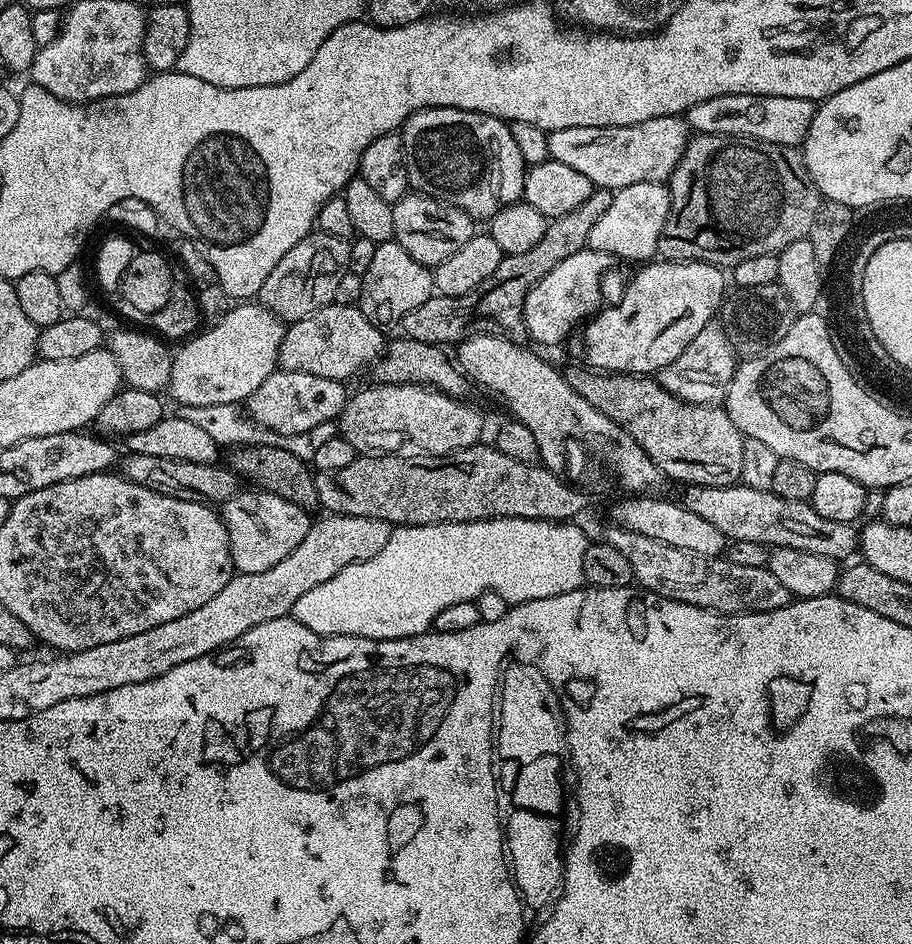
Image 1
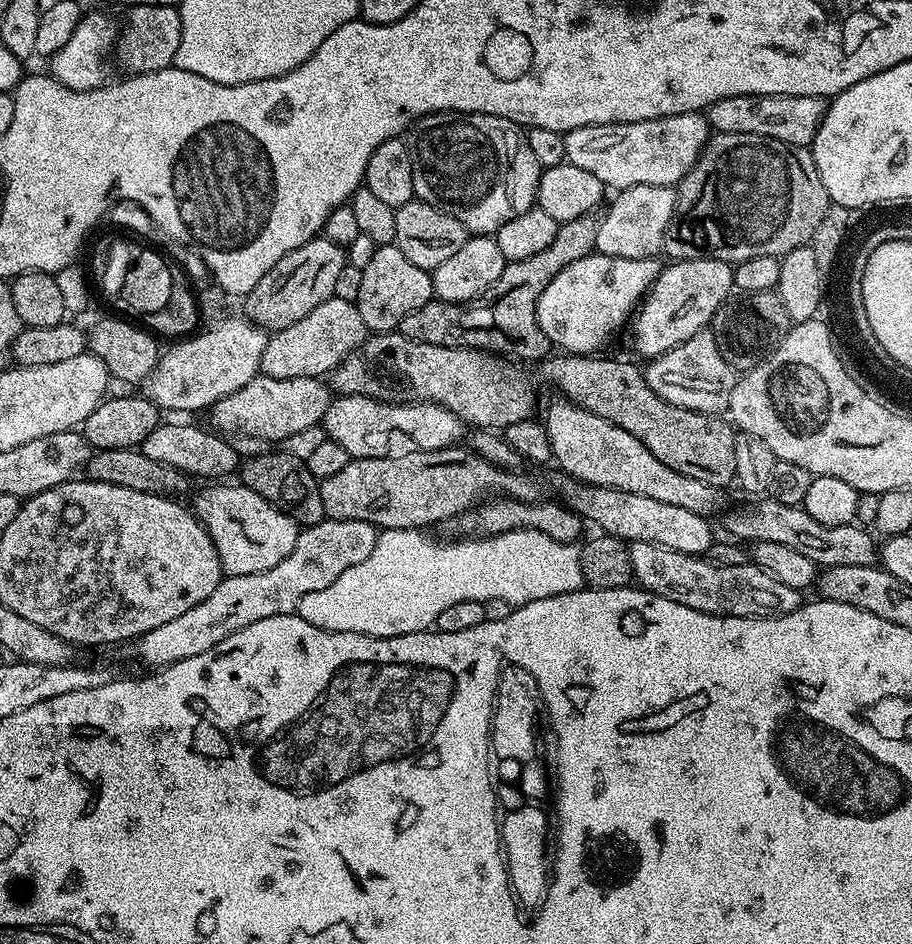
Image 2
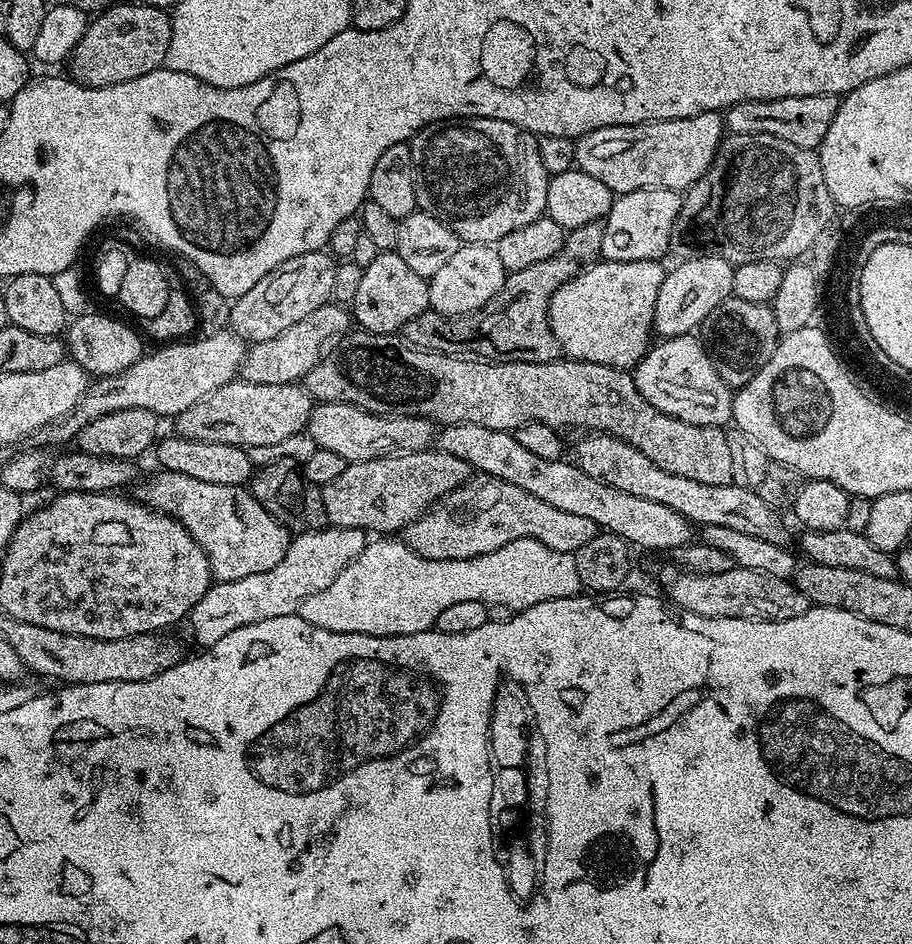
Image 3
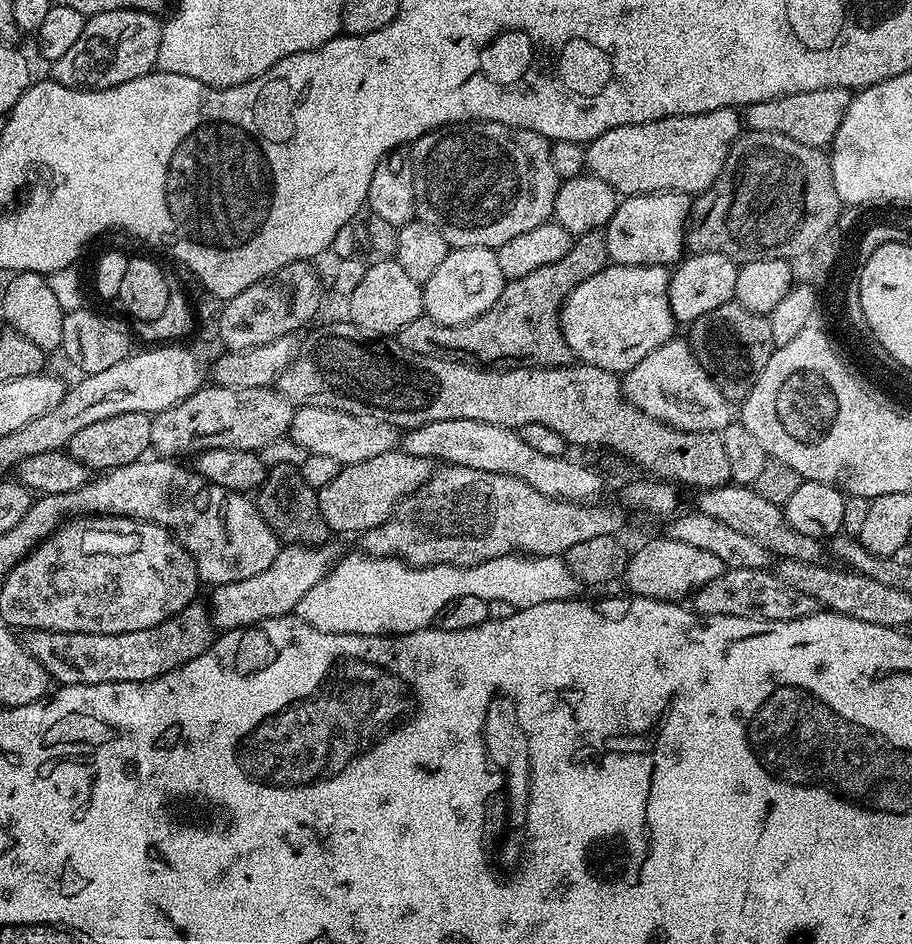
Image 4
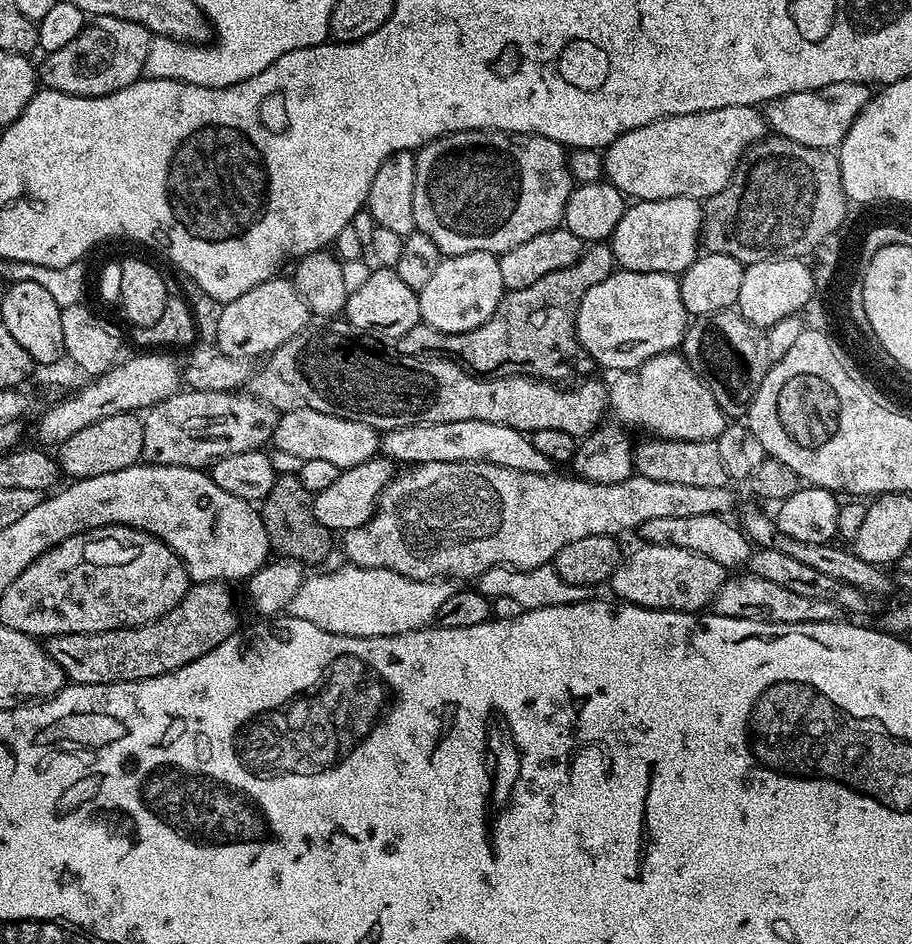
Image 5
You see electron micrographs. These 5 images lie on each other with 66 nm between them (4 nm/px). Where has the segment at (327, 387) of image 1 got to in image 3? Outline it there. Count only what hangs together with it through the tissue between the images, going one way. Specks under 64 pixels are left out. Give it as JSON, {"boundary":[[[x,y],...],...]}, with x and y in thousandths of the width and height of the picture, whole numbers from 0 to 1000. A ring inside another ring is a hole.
{"boundary":[[[260,400],[253,407],[231,415],[226,422],[213,426],[208,434],[192,442],[192,457],[205,466],[243,468],[252,472],[274,476],[299,472],[314,464],[332,459],[338,451],[344,425],[337,410],[328,406],[287,409]]]}

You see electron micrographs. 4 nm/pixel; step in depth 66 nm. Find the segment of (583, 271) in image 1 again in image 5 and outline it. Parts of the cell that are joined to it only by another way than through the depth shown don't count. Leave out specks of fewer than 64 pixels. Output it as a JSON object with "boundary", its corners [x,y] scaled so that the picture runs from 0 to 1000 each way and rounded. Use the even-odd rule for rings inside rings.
{"boundary":[[[672,286],[660,299],[640,309],[632,329],[632,356],[636,365],[647,375],[650,387],[671,390],[672,395],[685,394],[704,388],[713,379],[727,373],[745,370],[750,362],[750,352],[757,342],[750,326],[746,298],[736,288],[685,288]]]}

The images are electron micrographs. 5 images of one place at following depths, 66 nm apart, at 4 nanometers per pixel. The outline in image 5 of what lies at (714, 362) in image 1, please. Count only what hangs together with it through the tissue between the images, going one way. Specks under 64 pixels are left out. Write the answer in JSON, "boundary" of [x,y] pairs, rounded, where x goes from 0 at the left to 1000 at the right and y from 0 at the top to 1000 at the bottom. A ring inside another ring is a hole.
{"boundary":[[[745,372],[727,373],[704,388],[677,394],[666,408],[669,441],[689,453],[707,453],[707,459],[726,466],[786,466],[800,448],[783,426],[783,417],[764,400]]]}

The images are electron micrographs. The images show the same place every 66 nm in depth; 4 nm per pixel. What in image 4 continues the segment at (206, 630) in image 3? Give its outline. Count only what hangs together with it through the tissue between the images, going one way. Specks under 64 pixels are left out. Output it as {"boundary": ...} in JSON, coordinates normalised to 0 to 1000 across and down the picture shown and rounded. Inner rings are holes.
{"boundary":[[[308,584],[296,595],[296,600],[292,600],[292,604],[245,620],[239,627],[242,653],[251,662],[271,663],[282,661],[284,657],[317,651],[323,645],[327,633],[331,633],[331,625],[336,625],[348,613],[349,606],[341,592],[341,588],[332,585]]]}

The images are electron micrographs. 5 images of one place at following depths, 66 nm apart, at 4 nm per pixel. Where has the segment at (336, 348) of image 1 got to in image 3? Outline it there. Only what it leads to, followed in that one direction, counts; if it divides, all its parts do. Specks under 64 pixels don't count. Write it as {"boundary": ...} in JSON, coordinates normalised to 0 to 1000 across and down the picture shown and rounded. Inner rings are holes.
{"boundary":[[[367,320],[354,322],[344,333],[336,333],[331,341],[322,341],[318,350],[309,350],[302,358],[292,358],[287,362],[275,365],[269,372],[268,387],[263,390],[263,398],[270,405],[279,405],[287,409],[305,409],[332,404],[349,382],[355,380],[359,367],[363,360],[372,361],[384,343],[384,331],[380,325]]]}

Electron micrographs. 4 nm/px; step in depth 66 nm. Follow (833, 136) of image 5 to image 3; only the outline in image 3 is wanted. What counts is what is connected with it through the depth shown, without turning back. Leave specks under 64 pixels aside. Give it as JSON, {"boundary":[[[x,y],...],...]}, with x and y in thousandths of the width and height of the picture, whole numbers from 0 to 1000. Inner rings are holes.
{"boundary":[[[863,102],[852,106],[819,106],[813,110],[805,110],[796,119],[797,137],[809,142],[849,142],[849,146],[862,146],[862,150],[871,150],[871,155],[880,157],[898,158],[899,153],[906,146],[906,140],[910,138],[910,131],[914,129],[918,117],[921,115],[921,106],[916,102]]]}

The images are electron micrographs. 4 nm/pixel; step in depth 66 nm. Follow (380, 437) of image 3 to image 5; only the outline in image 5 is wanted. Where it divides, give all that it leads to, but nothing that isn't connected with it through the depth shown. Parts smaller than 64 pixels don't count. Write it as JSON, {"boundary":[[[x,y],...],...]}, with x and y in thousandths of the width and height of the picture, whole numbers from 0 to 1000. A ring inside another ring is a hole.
{"boundary":[[[328,432],[321,436],[310,438],[304,444],[303,458],[298,461],[297,469],[303,477],[322,481],[333,488],[350,485],[376,498],[409,486],[417,479],[417,463],[418,459],[401,447],[388,447],[371,443],[366,439],[353,439],[349,434]]]}

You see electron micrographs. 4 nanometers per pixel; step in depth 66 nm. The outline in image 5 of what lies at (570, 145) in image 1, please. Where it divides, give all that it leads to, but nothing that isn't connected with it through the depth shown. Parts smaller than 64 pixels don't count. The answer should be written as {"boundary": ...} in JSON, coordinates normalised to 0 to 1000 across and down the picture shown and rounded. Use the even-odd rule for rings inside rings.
{"boundary":[[[823,110],[726,123],[708,133],[682,141],[661,158],[661,185],[685,210],[694,213],[751,208],[771,214],[800,193],[817,161],[839,144],[838,120]]]}

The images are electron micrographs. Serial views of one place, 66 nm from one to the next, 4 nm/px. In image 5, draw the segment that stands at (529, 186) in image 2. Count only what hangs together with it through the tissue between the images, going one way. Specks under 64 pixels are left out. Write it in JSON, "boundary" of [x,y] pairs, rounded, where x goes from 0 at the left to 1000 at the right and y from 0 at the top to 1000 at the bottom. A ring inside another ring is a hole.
{"boundary":[[[511,138],[510,140],[490,140],[478,148],[465,154],[455,162],[456,183],[454,184],[454,235],[456,245],[467,248],[476,261],[480,261],[484,272],[505,271],[516,267],[543,267],[545,269],[559,265],[564,261],[572,261],[572,256],[586,252],[586,248],[594,248],[604,242],[617,238],[621,214],[629,198],[629,190],[623,178],[623,161],[620,154],[607,150],[603,146],[594,146],[576,140],[547,140],[546,138]]]}

